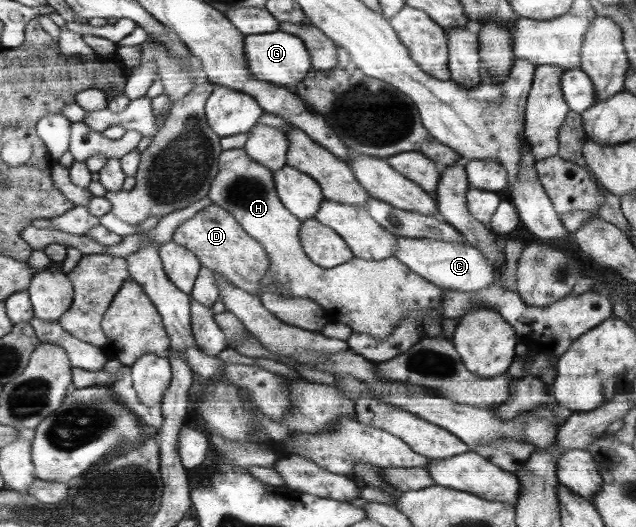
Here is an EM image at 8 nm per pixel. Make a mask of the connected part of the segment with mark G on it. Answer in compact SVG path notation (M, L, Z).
M282 29L271 33L244 36L243 56L245 56L250 74L253 74L255 79L288 88L292 88L305 79L307 72L313 68L310 53L306 49L306 42Z

